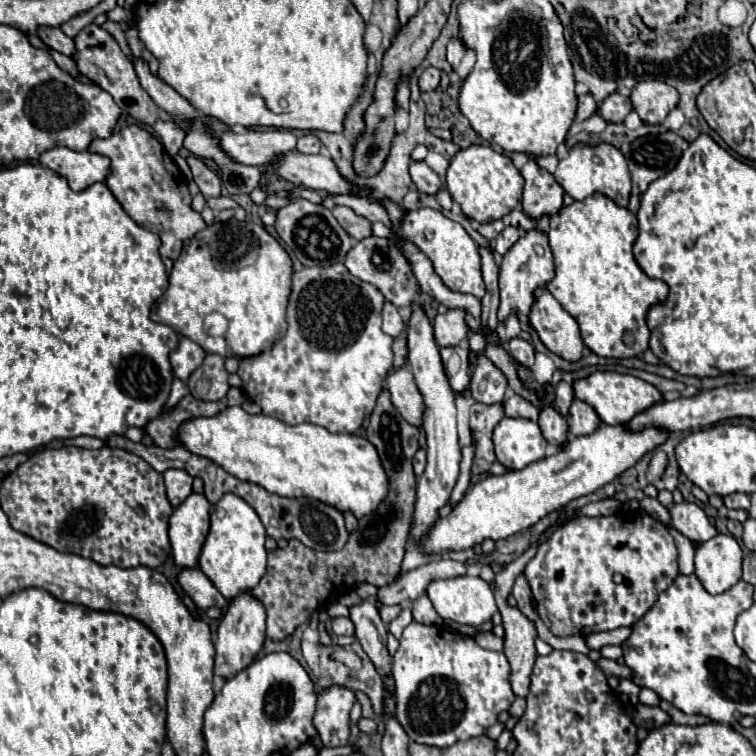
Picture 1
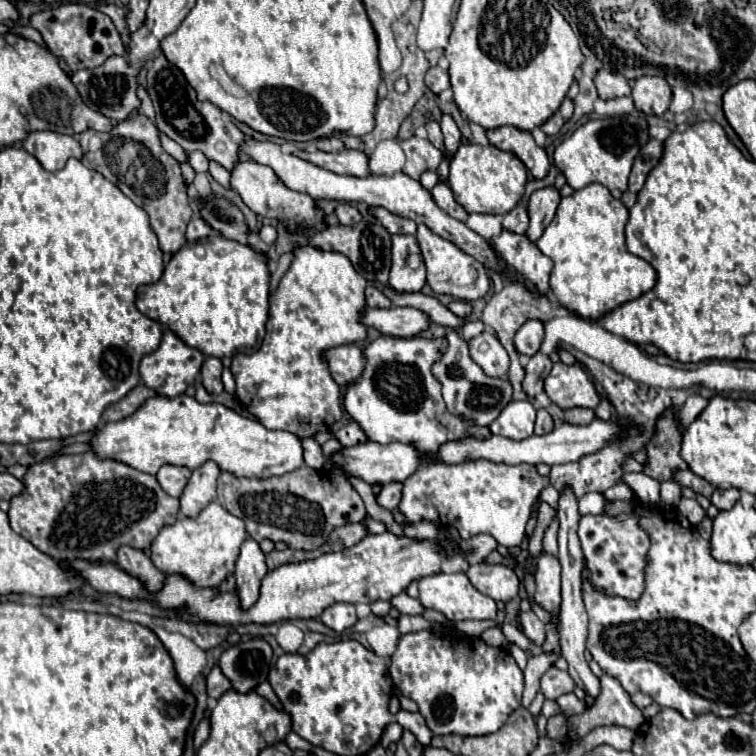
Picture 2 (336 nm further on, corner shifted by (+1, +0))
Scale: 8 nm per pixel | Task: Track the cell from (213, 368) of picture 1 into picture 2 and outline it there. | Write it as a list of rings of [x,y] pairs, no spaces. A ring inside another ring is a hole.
[[[208,357],[208,359],[204,361],[204,365],[202,365],[202,371],[200,371],[202,383],[204,383],[204,387],[206,387],[208,393],[218,395],[218,393],[224,391],[220,373],[222,373],[222,361],[220,361],[218,357]]]

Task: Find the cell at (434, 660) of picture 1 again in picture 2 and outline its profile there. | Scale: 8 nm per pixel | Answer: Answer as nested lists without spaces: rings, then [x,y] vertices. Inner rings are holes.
[[[418,631],[402,635],[390,665],[390,677],[394,681],[394,687],[400,691],[400,695],[412,699],[418,703],[420,713],[426,717],[428,727],[434,735],[488,735],[498,731],[508,715],[516,711],[522,705],[522,691],[524,691],[524,675],[520,667],[516,665],[514,657],[506,653],[504,649],[488,647],[482,643],[478,647],[480,639],[450,639],[450,637],[438,637],[432,631]]]

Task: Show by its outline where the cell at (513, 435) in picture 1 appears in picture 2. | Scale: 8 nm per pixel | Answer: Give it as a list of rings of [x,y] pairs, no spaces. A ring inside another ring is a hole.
[[[512,401],[504,407],[498,419],[490,425],[494,435],[508,437],[512,441],[522,441],[534,433],[536,409],[530,401]]]

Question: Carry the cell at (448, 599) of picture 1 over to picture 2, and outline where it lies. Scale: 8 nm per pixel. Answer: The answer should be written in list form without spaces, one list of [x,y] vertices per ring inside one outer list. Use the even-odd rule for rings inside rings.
[[[436,573],[430,577],[420,579],[420,603],[426,609],[434,609],[444,613],[452,621],[464,621],[464,619],[494,619],[496,617],[496,603],[482,595],[466,577],[466,573]]]

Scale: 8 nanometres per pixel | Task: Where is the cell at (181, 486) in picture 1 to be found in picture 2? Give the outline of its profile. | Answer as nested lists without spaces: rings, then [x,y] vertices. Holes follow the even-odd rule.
[[[164,465],[160,467],[160,471],[156,473],[156,479],[160,483],[160,487],[172,495],[172,497],[180,497],[188,479],[190,479],[192,471],[188,467],[176,467],[176,465]]]

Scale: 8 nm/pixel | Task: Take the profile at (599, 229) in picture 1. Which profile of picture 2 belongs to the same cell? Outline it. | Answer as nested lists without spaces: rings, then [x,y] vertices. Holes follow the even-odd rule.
[[[600,183],[578,189],[560,201],[552,223],[536,243],[554,261],[550,291],[562,307],[584,319],[598,319],[654,287],[654,267],[626,249],[626,221],[628,209]]]

